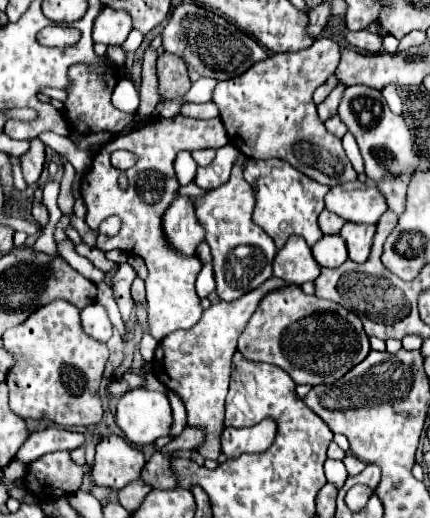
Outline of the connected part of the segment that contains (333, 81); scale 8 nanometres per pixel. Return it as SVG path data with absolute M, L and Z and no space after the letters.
M333 74L326 82L324 82L324 84L322 84L322 86L320 86L320 88L318 88L318 90L316 90L316 92L314 92L314 102L320 104L320 102L322 102L322 100L324 100L332 90L334 90L336 84L338 84L338 79L335 74Z

